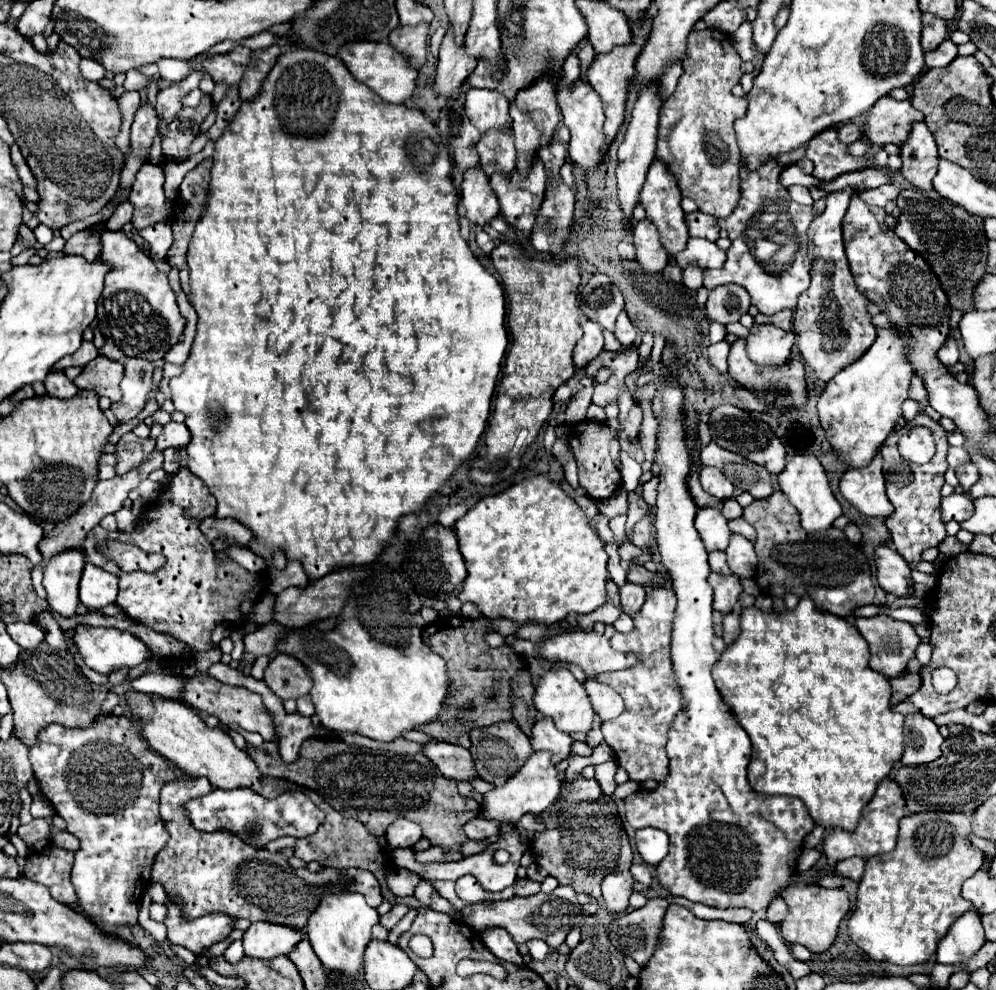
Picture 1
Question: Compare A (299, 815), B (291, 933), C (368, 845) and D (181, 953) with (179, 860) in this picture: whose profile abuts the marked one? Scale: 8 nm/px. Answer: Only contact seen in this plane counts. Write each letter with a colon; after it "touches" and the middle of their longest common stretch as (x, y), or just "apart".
A: touches (217, 830)
B: touches (278, 923)
C: touches (360, 868)
D: apart

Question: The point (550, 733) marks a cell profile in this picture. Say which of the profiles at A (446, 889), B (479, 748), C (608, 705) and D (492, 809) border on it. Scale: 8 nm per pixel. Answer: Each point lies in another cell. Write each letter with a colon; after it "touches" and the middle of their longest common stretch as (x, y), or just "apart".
A: apart
B: touches (530, 743)
C: apart
D: touches (548, 754)

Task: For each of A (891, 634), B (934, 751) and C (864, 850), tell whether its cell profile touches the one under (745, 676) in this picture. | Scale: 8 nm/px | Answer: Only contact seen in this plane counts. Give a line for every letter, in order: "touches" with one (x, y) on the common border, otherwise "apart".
A: touches (869, 650)
B: touches (903, 730)
C: touches (861, 812)

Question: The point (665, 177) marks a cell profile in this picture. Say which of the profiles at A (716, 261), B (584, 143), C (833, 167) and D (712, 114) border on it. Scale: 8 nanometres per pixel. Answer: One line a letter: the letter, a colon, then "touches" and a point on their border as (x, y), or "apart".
A: touches (683, 248)
B: apart
C: apart
D: touches (671, 173)

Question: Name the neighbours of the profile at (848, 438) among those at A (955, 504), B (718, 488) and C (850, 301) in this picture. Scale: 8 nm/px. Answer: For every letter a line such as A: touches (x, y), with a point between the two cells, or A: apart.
A: apart
B: apart
C: touches (855, 360)

